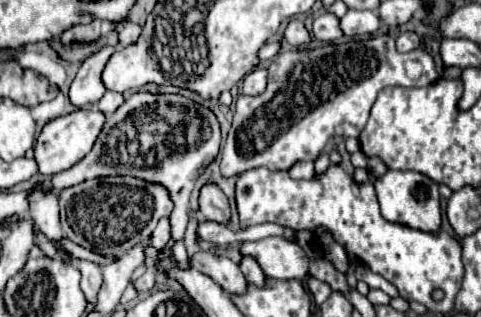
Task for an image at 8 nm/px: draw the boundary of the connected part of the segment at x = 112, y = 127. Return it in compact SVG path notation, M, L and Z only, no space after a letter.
M133 93L125 103L105 121L101 135L97 137L93 151L73 165L69 171L57 173L51 179L51 189L61 191L65 187L95 179L101 175L133 175L151 183L161 183L169 189L175 203L171 215L171 233L175 239L173 255L187 265L189 255L185 251L183 235L187 227L189 195L197 177L217 157L221 143L219 121L211 109L173 93Z

